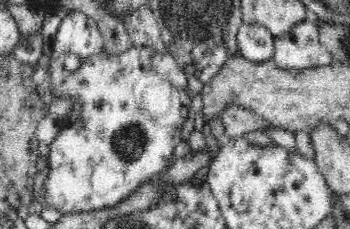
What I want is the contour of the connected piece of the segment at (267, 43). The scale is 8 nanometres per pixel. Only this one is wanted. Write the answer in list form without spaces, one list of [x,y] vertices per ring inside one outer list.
[[[243,23],[236,36],[238,52],[245,59],[263,63],[272,59],[274,54],[274,36],[270,29],[259,24]]]

